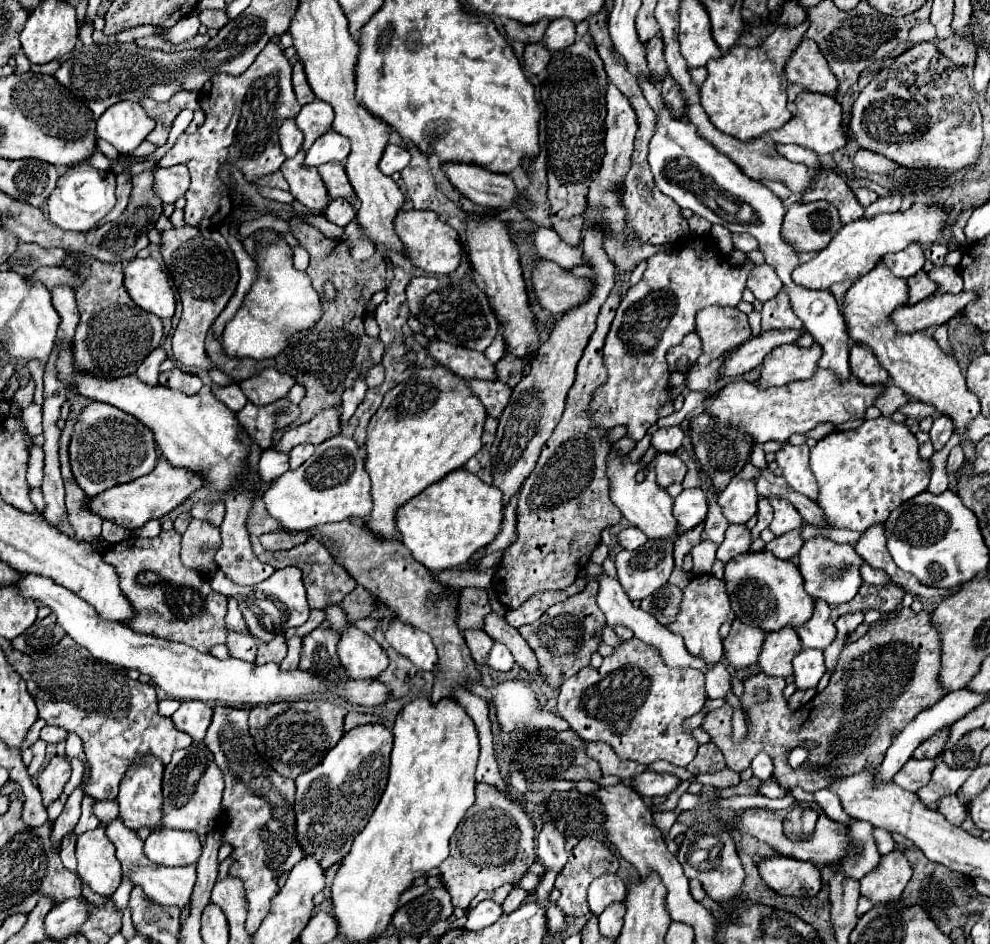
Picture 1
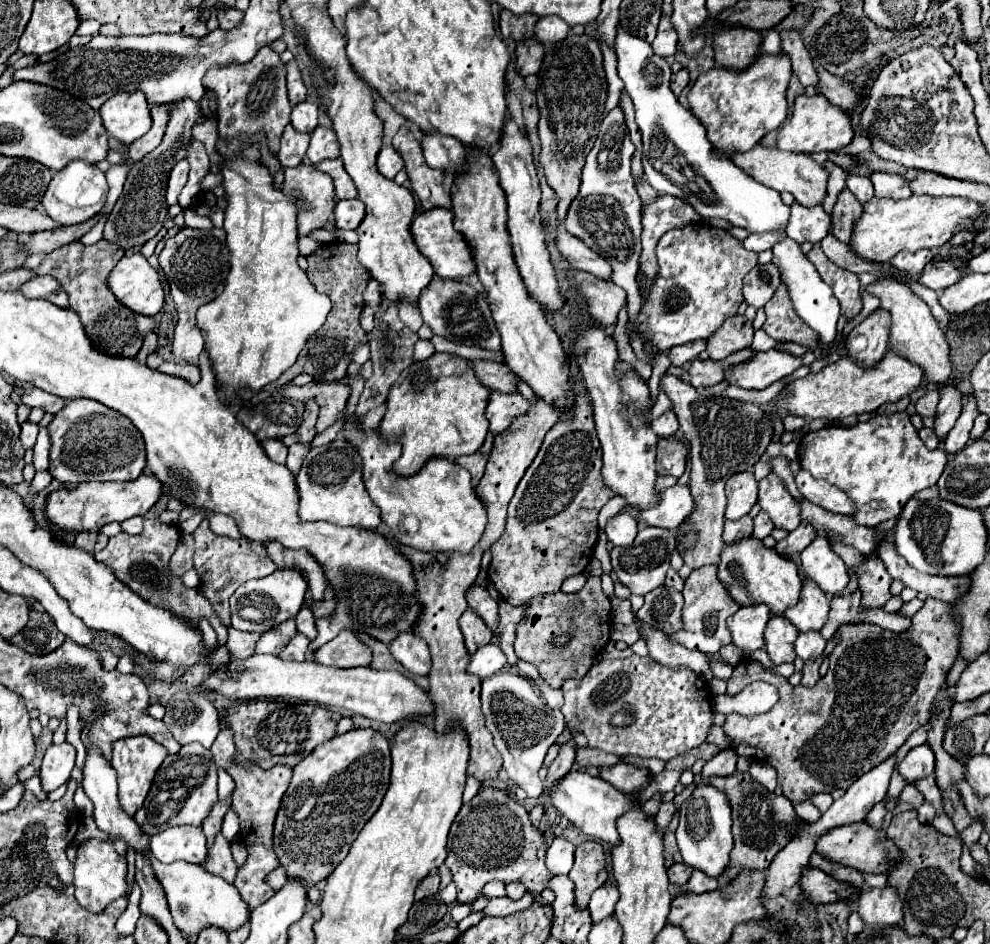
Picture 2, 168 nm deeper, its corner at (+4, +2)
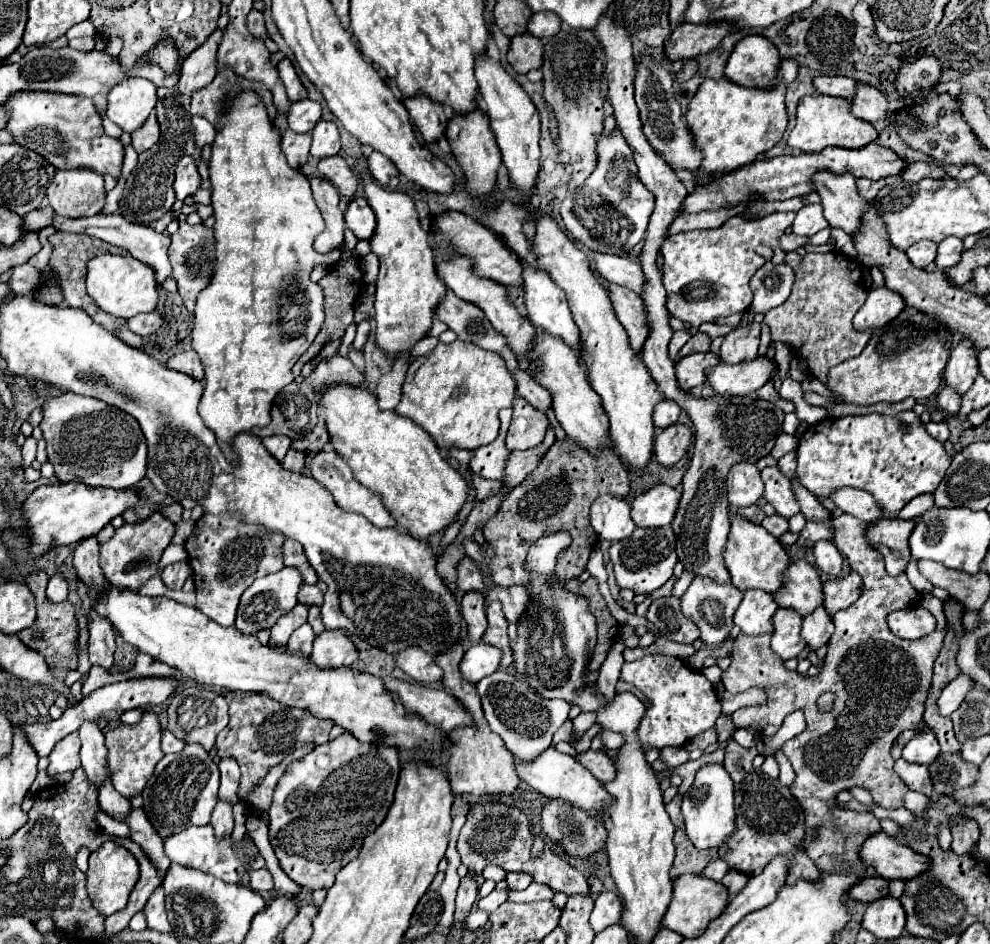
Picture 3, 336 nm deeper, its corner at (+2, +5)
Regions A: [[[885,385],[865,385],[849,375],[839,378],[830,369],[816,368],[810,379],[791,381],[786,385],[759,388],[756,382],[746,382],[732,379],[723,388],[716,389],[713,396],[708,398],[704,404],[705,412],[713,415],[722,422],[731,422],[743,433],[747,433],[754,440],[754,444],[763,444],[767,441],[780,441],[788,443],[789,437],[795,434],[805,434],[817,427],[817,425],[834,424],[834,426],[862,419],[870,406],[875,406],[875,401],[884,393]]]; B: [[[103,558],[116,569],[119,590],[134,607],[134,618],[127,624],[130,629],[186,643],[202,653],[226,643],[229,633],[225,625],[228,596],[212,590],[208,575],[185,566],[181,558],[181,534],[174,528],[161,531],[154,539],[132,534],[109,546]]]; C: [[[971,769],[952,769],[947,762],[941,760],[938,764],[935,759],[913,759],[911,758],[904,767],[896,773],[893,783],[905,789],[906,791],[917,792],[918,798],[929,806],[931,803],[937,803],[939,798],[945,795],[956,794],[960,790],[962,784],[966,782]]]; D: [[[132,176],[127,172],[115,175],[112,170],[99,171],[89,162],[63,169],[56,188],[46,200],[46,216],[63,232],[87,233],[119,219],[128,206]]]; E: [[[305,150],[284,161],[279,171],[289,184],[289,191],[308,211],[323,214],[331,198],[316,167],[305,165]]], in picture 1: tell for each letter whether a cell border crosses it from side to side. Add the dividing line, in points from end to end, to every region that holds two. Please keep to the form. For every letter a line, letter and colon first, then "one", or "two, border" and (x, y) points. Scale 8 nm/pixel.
A: one
B: one
C: two, border (937, 764), (927, 783), (916, 791)
D: two, border (116, 175), (115, 202), (93, 229)
E: one

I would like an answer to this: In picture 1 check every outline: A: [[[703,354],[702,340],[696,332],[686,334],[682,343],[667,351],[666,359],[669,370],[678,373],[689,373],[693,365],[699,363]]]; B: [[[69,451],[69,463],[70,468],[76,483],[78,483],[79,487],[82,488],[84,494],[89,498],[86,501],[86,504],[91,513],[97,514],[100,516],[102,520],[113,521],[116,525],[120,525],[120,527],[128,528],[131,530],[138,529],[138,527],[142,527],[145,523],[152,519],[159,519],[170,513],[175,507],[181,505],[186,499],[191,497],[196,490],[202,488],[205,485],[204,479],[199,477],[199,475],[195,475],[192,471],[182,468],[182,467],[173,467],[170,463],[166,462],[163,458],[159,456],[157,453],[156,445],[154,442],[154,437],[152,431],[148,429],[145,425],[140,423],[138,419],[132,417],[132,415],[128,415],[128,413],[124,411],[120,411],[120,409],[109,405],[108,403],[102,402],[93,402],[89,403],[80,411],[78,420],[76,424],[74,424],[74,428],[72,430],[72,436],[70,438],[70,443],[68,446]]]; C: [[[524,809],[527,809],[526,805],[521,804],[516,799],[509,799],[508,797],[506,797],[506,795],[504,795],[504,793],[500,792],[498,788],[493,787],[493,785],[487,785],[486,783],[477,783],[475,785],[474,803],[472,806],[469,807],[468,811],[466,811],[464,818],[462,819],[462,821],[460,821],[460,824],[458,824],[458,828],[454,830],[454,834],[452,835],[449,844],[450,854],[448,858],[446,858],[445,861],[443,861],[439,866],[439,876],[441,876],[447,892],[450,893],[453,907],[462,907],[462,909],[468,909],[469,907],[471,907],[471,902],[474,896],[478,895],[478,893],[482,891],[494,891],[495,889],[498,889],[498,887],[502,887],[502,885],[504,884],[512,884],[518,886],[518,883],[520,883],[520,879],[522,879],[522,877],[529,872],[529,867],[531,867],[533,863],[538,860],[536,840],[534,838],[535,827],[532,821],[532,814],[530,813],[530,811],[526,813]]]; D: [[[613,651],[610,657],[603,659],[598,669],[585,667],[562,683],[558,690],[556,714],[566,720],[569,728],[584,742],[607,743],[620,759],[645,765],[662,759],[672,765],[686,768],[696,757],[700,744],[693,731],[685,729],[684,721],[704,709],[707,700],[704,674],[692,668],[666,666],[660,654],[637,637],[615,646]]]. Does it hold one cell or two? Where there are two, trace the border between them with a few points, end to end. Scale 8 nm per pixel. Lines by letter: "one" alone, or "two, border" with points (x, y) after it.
A: one
B: two, border (159, 456), (153, 468), (145, 475), (114, 485), (89, 498)
C: one
D: one

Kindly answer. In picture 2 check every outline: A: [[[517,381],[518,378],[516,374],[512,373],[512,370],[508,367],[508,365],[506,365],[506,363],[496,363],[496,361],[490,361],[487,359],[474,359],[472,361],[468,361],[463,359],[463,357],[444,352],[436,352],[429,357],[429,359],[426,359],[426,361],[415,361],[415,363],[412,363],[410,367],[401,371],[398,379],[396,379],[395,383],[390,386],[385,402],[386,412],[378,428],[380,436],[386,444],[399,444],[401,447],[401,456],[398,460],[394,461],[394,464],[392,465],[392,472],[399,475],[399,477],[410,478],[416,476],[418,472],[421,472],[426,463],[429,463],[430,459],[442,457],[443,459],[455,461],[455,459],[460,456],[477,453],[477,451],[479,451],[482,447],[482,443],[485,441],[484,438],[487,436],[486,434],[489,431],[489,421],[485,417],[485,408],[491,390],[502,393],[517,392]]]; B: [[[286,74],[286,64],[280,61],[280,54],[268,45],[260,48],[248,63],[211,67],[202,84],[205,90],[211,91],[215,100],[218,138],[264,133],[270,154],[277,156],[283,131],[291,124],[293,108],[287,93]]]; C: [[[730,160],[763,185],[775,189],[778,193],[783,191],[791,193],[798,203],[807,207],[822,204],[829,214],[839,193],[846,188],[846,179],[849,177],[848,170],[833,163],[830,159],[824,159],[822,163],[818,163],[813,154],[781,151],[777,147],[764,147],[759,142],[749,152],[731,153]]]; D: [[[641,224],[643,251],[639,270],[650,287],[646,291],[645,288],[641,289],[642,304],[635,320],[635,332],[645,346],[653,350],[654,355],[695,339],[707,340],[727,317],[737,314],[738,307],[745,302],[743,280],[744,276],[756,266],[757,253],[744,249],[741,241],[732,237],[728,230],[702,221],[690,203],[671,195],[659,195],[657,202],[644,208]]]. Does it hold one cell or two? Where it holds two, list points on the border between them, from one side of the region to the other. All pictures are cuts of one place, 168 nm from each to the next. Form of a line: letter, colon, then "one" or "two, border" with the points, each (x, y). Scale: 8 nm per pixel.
A: two, border (471, 361), (470, 365), (475, 376), (491, 389)
B: one
C: two, border (821, 163), (821, 166), (827, 173), (826, 193), (821, 200), (822, 203)
D: two, border (701, 221), (671, 228), (659, 237), (654, 247), (656, 270), (649, 281)

